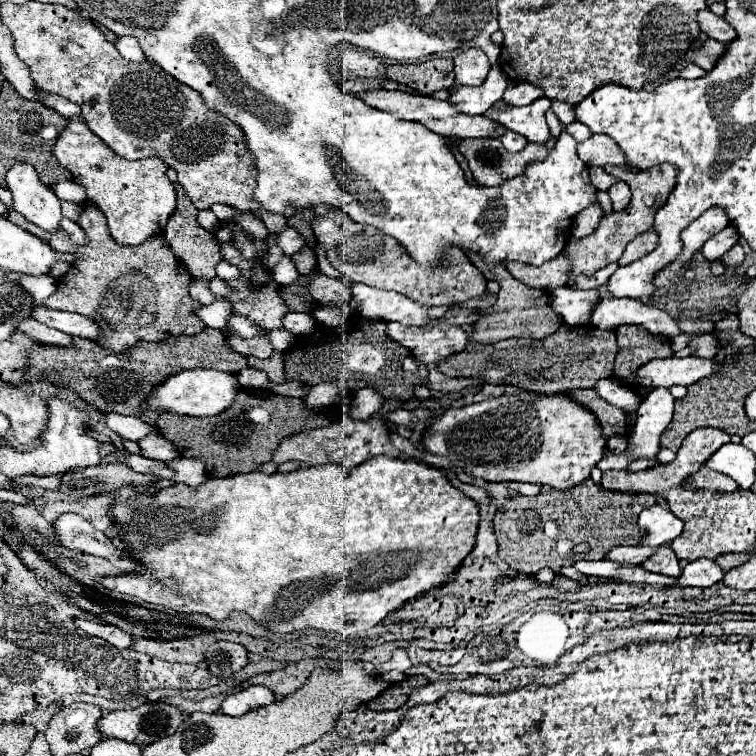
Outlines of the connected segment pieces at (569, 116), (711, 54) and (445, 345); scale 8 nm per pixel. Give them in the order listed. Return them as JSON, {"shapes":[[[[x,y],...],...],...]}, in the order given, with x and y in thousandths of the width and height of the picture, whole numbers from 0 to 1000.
{"shapes":[[[[733,132],[733,135],[730,135],[730,146],[733,146],[733,151],[738,153],[738,159],[741,159],[746,167],[762,161],[762,156],[759,156],[759,140],[754,140],[754,138],[749,138],[749,135]]],[[[937,53],[929,63],[918,66],[918,82],[926,90],[939,93],[944,87],[944,82],[950,79],[950,74],[955,74],[955,69],[960,69],[960,58],[950,56],[950,53]]],[[[516,426],[511,442],[524,450],[526,455],[537,458],[545,471],[563,484],[577,481],[595,468],[611,466],[619,444],[608,431],[582,426],[582,429],[563,429],[563,431],[534,431],[526,426]]]]}

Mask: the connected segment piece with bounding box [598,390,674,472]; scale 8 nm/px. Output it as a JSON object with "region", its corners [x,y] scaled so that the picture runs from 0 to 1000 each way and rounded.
{"region":[[[862,516],[844,540],[844,556],[839,563],[839,577],[831,579],[831,595],[825,601],[802,601],[791,611],[799,622],[825,622],[833,611],[844,606],[868,606],[873,595],[873,574],[889,556],[892,526],[884,516]]]}

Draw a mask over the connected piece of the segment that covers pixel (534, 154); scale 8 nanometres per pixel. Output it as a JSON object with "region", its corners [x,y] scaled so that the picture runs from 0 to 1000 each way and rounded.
{"region":[[[616,183],[608,188],[606,198],[635,246],[664,243],[690,230],[701,214],[720,212],[728,201],[722,190],[698,190],[690,201],[675,204],[664,188],[653,183]]]}

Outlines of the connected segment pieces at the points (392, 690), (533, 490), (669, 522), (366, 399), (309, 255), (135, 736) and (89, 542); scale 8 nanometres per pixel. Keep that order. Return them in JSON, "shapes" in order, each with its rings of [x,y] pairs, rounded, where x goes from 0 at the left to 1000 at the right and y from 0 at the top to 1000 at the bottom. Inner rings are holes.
{"shapes":[[[[542,894],[542,897],[537,897],[529,905],[513,907],[503,921],[497,921],[495,926],[489,926],[487,934],[492,939],[524,939],[524,937],[529,937],[540,926],[540,921],[542,921],[542,915],[548,910],[556,910],[561,905],[563,905],[563,897],[558,897],[558,894]],[[540,899],[550,899],[550,902],[540,902]]],[[[672,638],[669,640],[675,651],[680,653],[690,653],[690,656],[712,656],[714,651],[714,640],[696,640],[696,638]]],[[[865,667],[854,672],[844,685],[844,696],[854,701],[849,720],[886,720],[894,709],[902,706],[902,688],[894,685],[886,675]]],[[[479,513],[470,519],[463,536],[452,538],[452,546],[467,554],[484,557],[497,550],[508,537],[508,526],[492,516],[492,513]]],[[[399,328],[397,333],[392,333],[386,339],[386,344],[392,347],[392,354],[397,362],[410,362],[419,349],[419,341],[411,328]]],[[[193,929],[175,939],[151,939],[130,952],[138,976],[172,979],[185,987],[201,984],[233,968],[243,944],[220,929]]],[[[82,680],[69,690],[69,696],[71,717],[90,728],[135,735],[140,741],[164,738],[164,730],[159,730],[159,725],[151,722],[140,706],[127,701],[116,688],[103,680]]]]}

